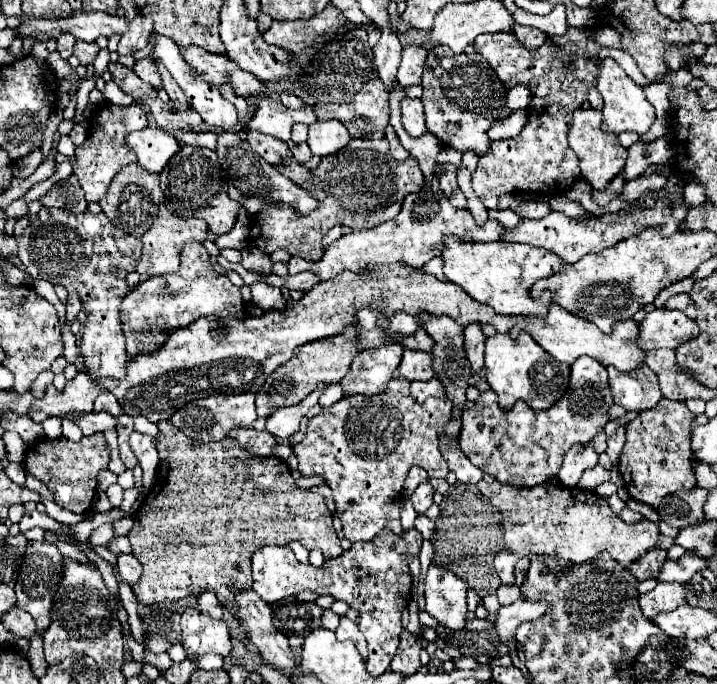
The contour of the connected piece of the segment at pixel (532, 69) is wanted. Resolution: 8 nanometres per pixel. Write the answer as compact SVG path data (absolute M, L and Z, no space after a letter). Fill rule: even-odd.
M568 28L564 36L552 36L548 38L538 50L528 52L513 32L499 32L482 34L476 38L476 52L480 52L496 70L500 80L508 84L508 88L516 84L526 84L532 90L534 100L528 106L528 124L516 138L508 140L496 140L492 142L492 152L488 156L482 156L478 160L478 168L472 174L472 188L476 196L484 202L488 210L496 208L496 202L502 194L518 194L518 192L558 192L562 188L572 186L580 178L580 166L578 158L574 156L572 148L566 142L566 134L572 124L572 114L582 106L582 102L588 98L588 88L596 84L596 72L598 72L598 44L586 36L584 28Z

